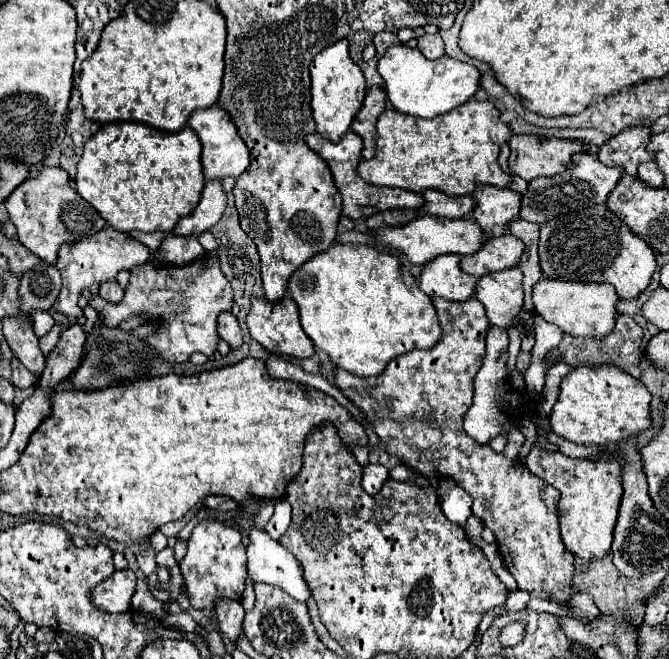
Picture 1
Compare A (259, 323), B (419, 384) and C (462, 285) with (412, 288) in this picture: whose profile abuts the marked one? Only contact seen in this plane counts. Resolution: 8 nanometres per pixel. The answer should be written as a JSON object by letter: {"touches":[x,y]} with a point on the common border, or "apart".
{"A":{"touches":[300,322]},"B":{"touches":[404,352]},"C":{"touches":[422,290]}}

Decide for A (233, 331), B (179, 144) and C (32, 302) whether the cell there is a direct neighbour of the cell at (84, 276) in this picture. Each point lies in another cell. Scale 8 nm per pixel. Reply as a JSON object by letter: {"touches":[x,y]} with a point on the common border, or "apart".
{"A":"apart","B":{"touches":[117,230]},"C":{"touches":[60,283]}}

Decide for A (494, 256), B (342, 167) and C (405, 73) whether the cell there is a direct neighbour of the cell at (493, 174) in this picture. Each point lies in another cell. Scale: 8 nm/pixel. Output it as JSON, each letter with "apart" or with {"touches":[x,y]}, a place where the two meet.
{"A":"apart","B":{"touches":[382,185]},"C":{"touches":[434,116]}}

